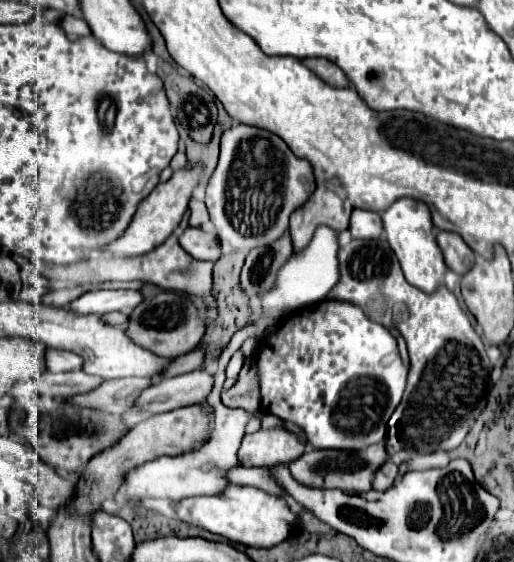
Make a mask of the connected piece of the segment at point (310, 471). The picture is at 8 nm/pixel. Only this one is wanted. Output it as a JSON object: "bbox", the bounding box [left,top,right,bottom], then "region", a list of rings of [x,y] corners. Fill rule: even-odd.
{"bbox":[288,442,388,492],"region":[[[378,442],[374,446],[368,446],[364,450],[310,450],[304,452],[298,460],[294,460],[288,468],[294,480],[308,488],[336,488],[342,492],[368,492],[372,490],[372,480],[378,472],[378,468],[388,460],[386,444]]]}

